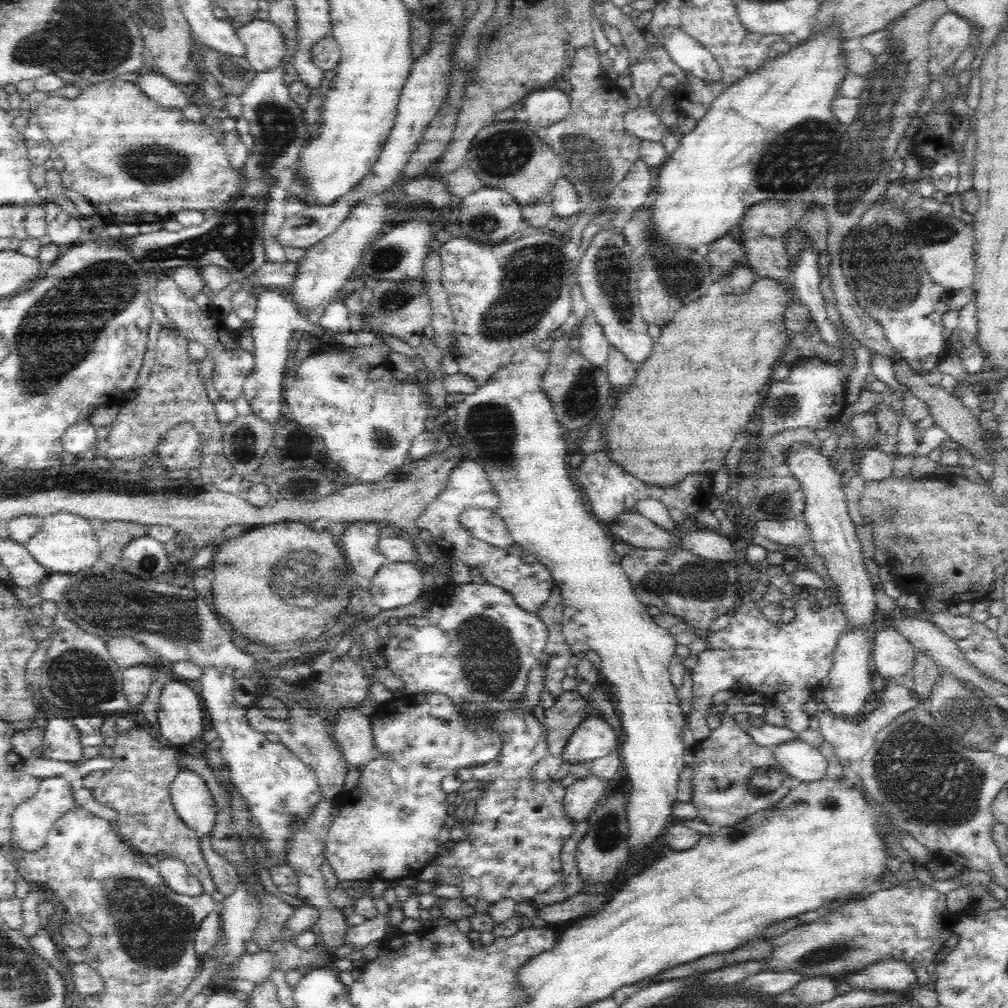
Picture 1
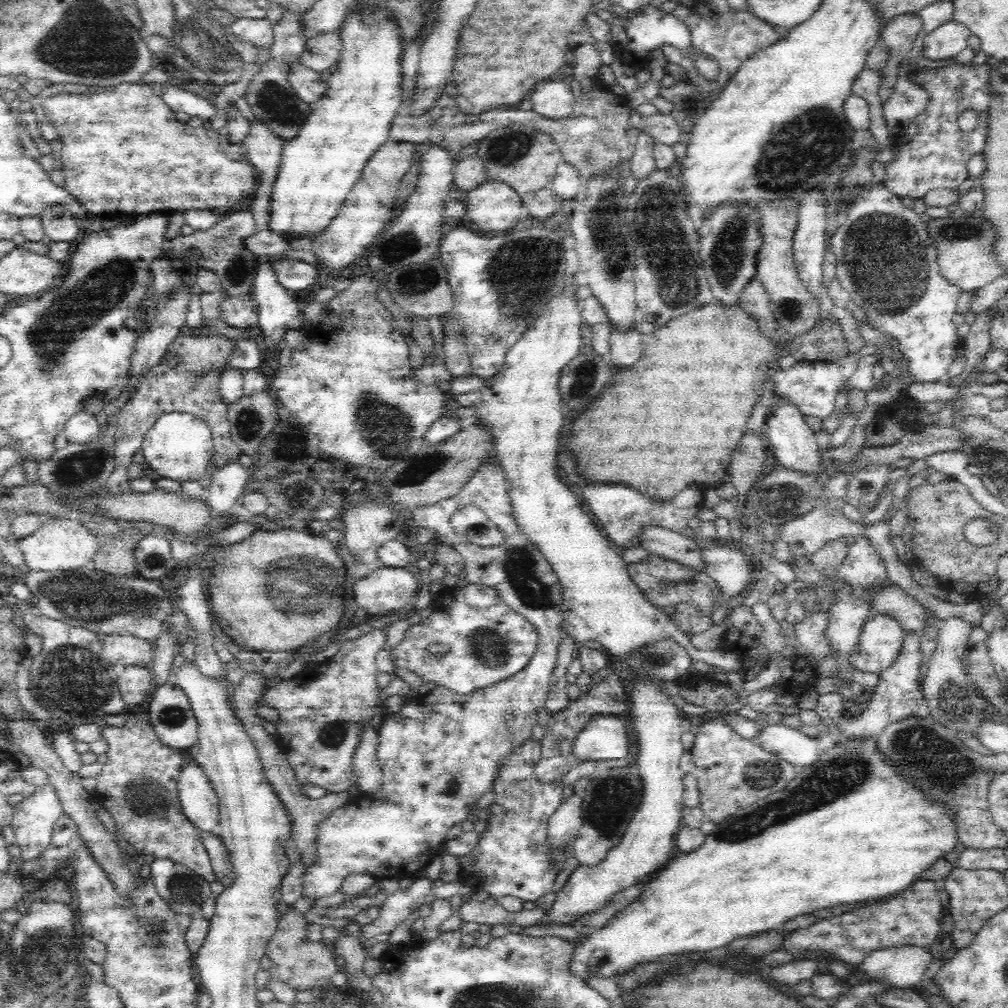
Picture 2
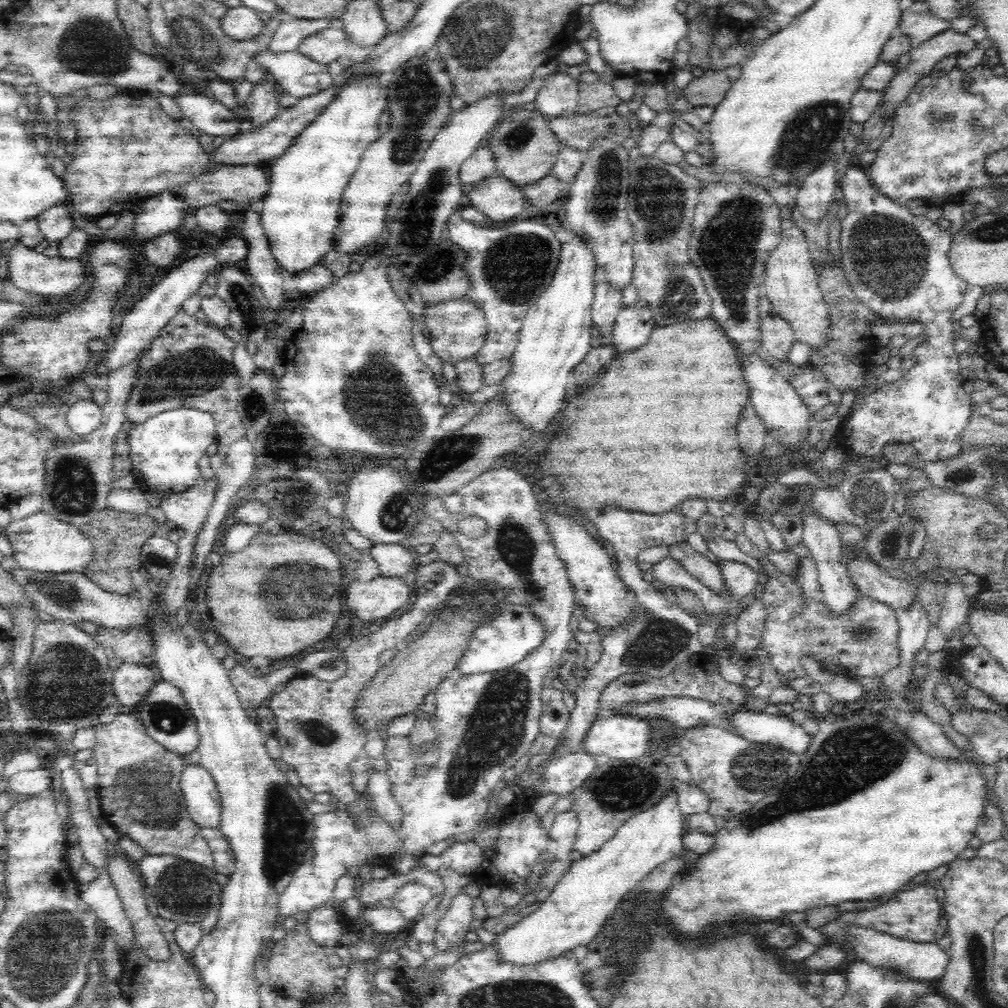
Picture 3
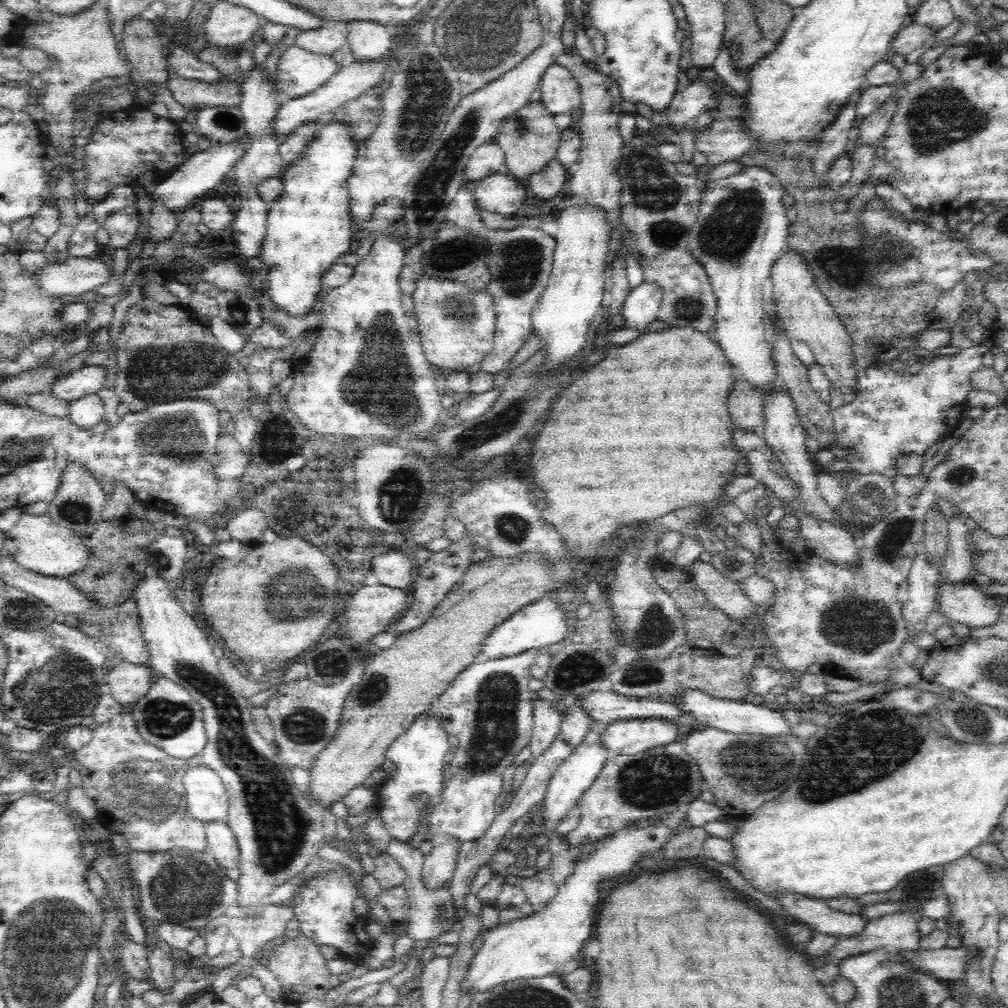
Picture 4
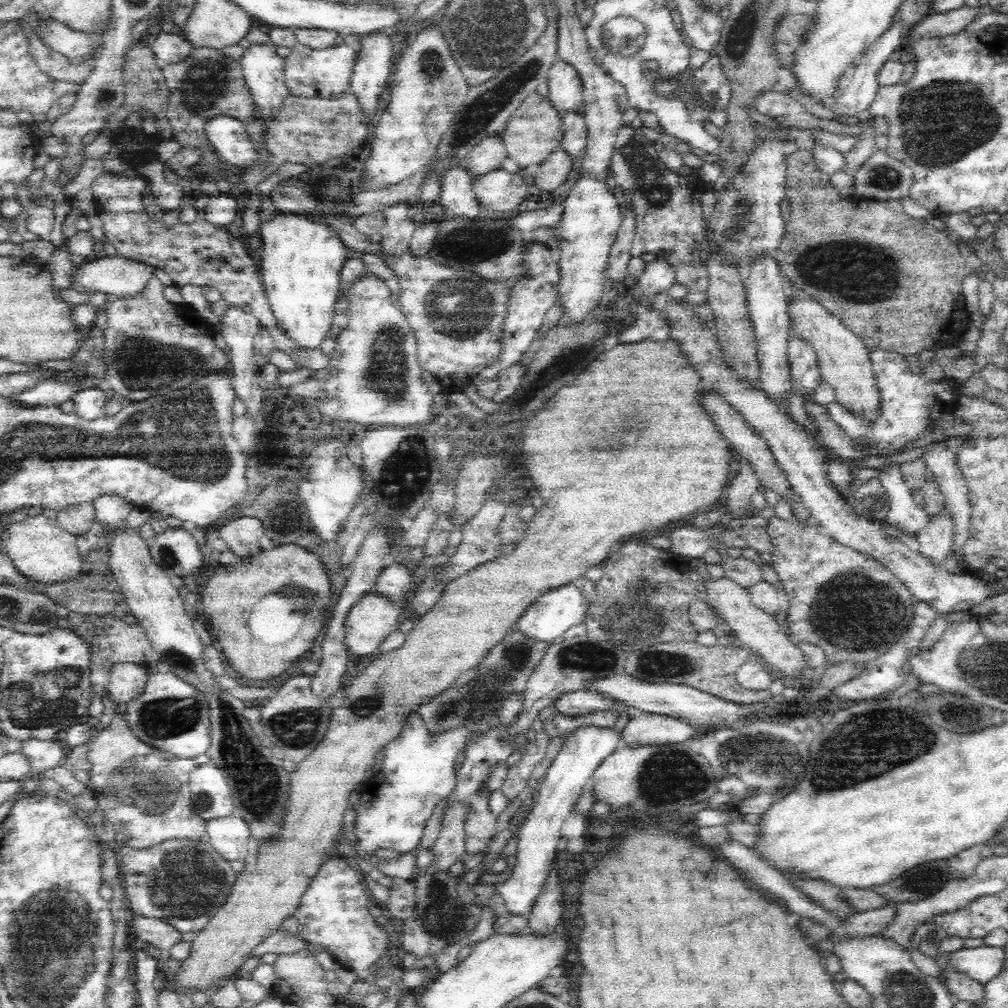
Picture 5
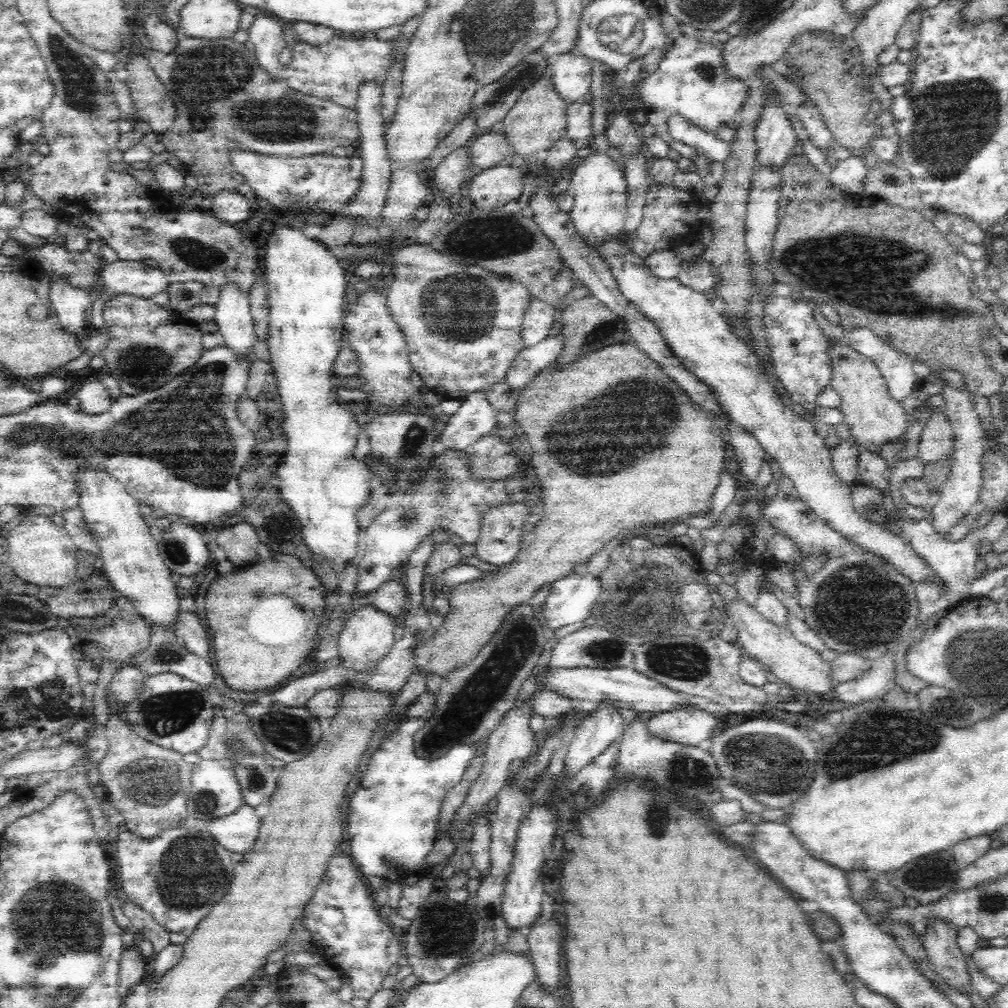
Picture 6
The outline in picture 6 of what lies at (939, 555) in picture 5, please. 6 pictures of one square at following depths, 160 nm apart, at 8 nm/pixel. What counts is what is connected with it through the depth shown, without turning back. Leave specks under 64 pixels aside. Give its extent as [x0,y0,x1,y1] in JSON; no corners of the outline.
[930,386,986,541]

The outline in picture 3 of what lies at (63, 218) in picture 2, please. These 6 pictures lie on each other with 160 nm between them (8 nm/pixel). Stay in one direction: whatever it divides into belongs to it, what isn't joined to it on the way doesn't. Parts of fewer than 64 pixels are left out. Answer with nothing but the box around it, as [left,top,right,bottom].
[35,204,80,244]

